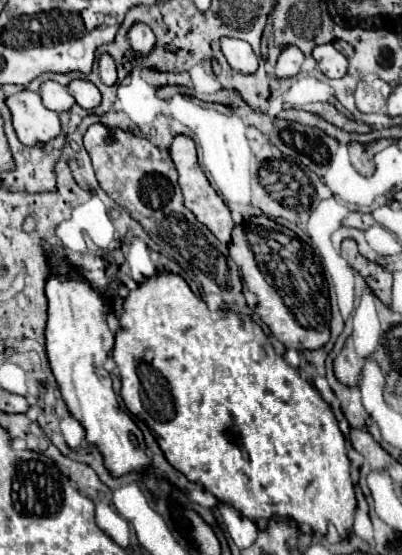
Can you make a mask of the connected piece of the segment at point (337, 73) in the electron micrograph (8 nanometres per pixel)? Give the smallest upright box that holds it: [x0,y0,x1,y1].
[313,45,347,79]

